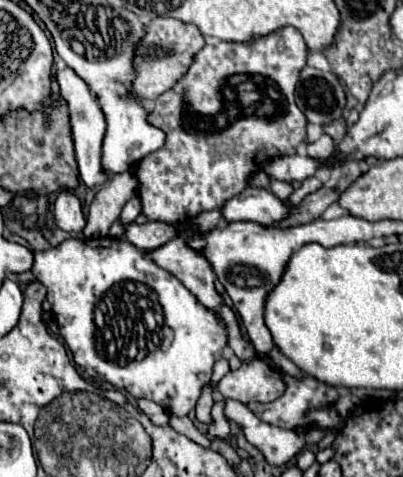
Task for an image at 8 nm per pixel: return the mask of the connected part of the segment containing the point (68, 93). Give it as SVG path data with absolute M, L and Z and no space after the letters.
M69 67L59 69L57 71L57 83L59 83L59 93L61 97L67 101L69 105L69 117L71 117L71 131L73 131L73 141L75 141L75 155L77 155L77 163L79 163L79 175L81 181L89 187L101 187L109 181L109 173L105 173L103 165L101 165L101 143L103 143L103 135L105 135L105 117L101 107L97 105L97 99L91 95L87 83Z

